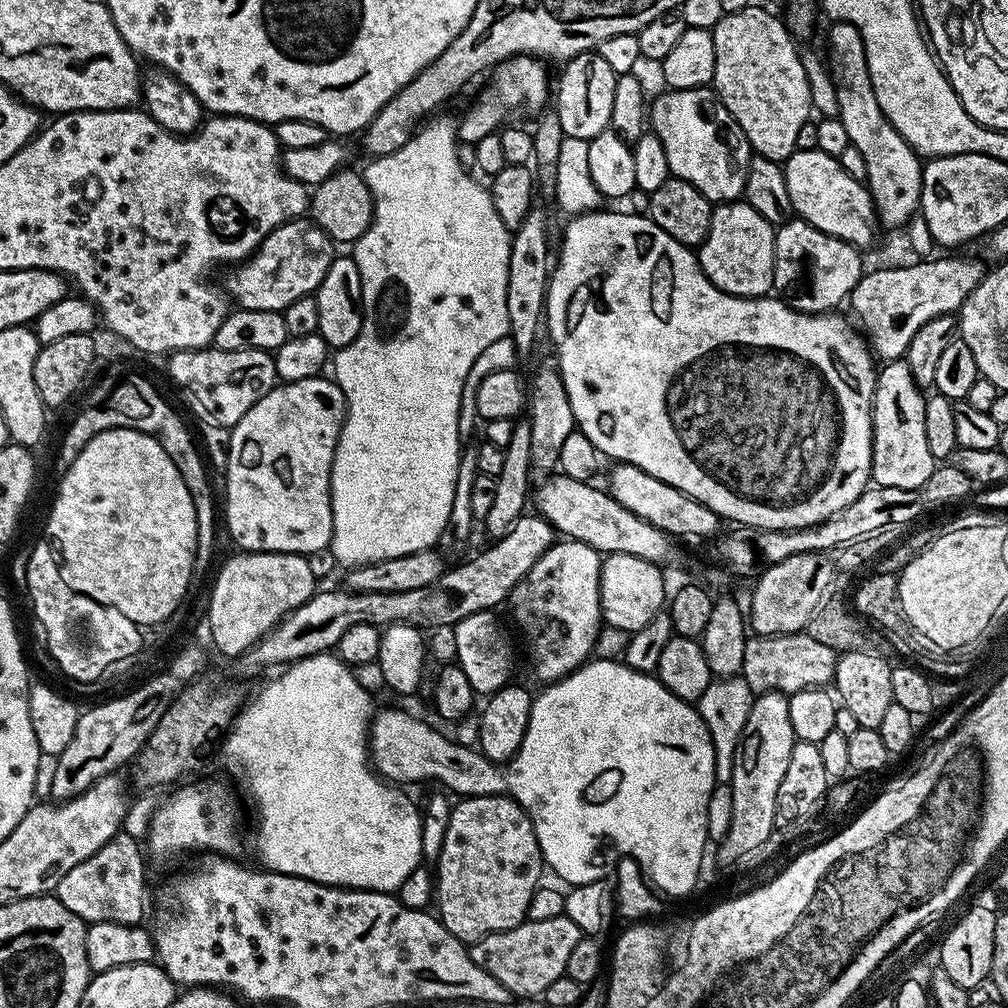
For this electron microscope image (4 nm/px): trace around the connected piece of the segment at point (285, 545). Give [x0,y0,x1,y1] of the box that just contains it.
[222,376,346,557]

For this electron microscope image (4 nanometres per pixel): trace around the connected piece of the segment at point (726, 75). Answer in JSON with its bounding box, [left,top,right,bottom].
[711,6,812,162]

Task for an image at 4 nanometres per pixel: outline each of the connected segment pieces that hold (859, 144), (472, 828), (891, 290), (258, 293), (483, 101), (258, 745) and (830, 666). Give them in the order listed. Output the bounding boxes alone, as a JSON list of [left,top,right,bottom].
[[828,21,923,229],[434,794,546,946],[850,254,986,362],[228,218,334,312],[456,54,550,146],[222,654,422,893],[742,631,838,694]]

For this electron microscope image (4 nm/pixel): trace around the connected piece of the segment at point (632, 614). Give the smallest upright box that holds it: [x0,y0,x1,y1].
[600,554,666,634]

